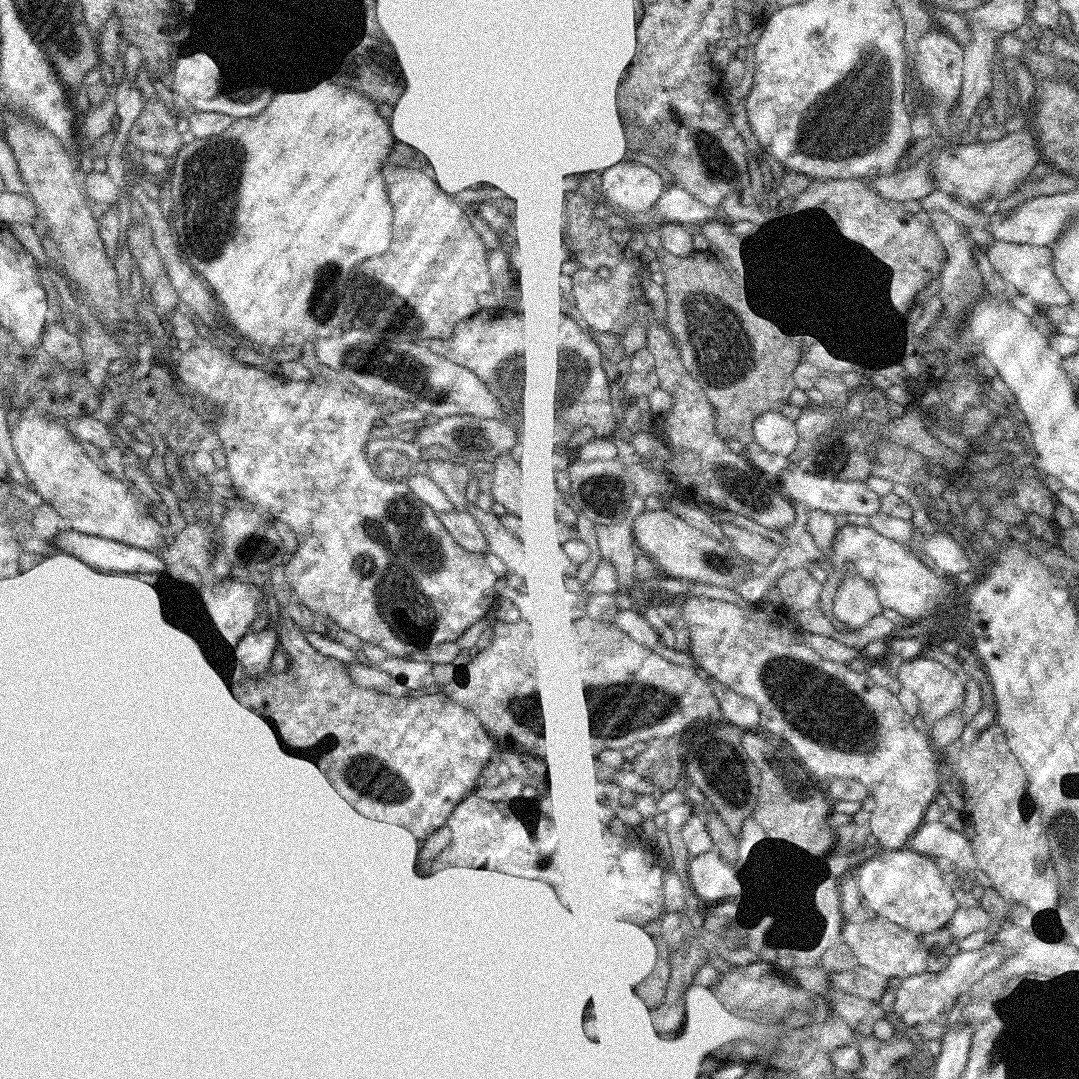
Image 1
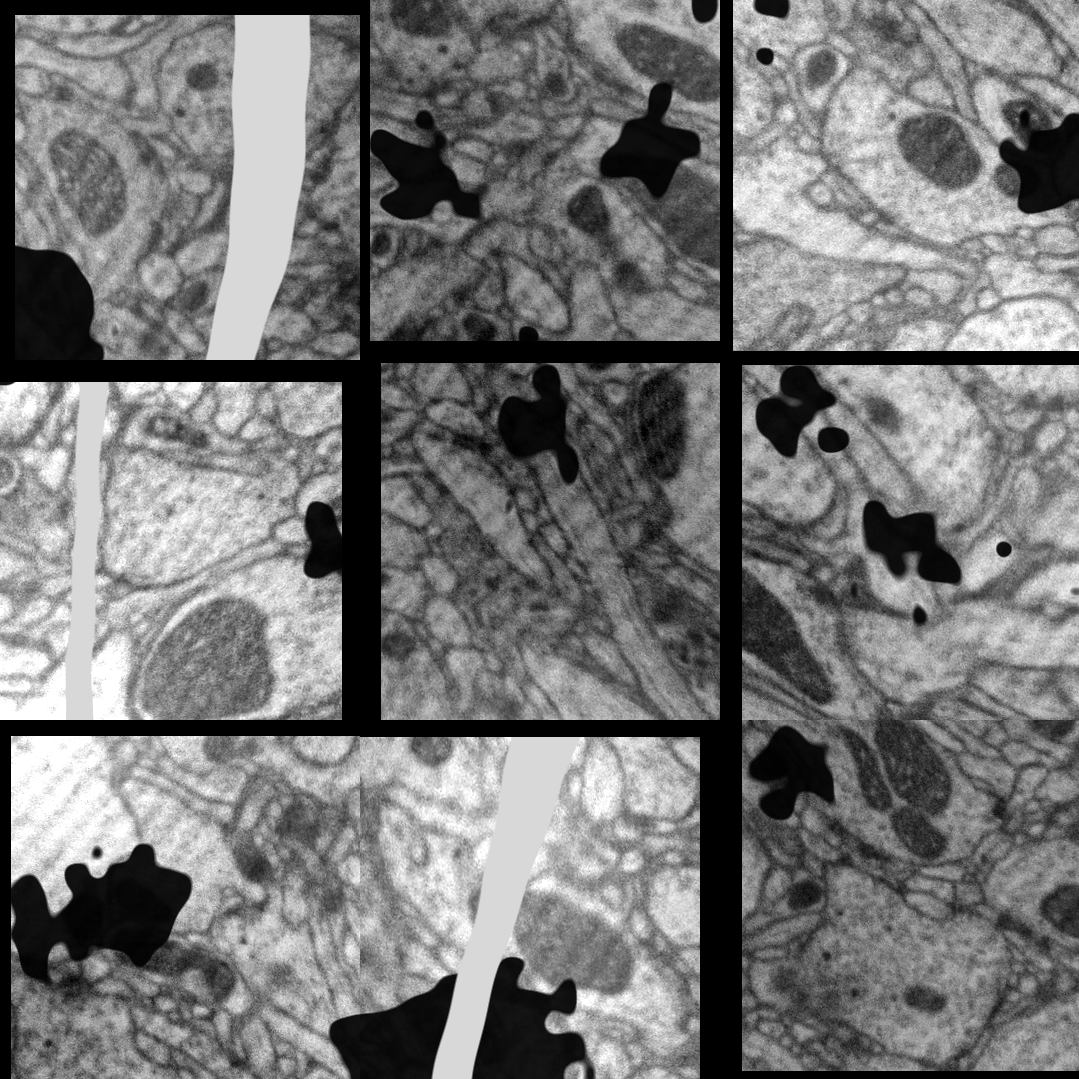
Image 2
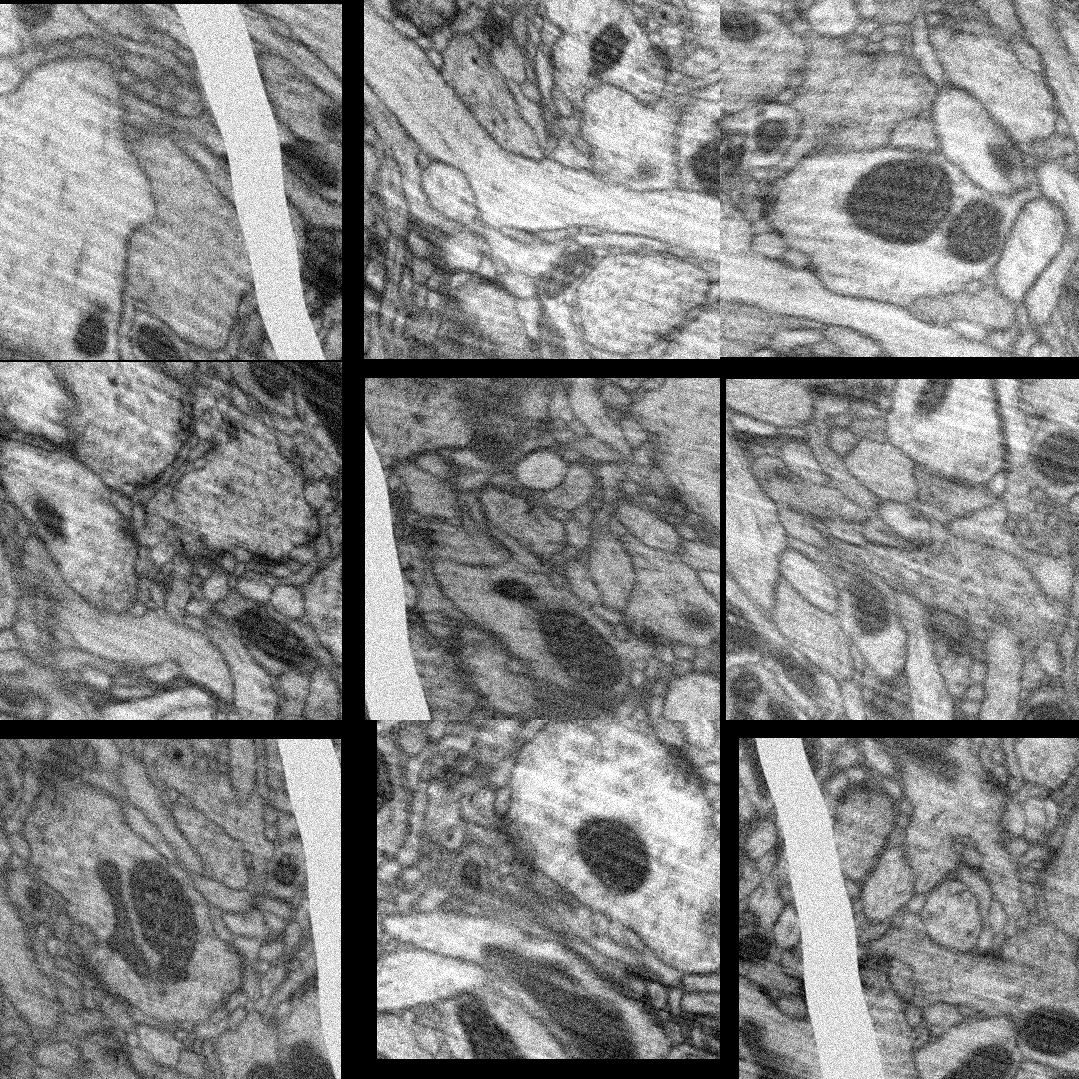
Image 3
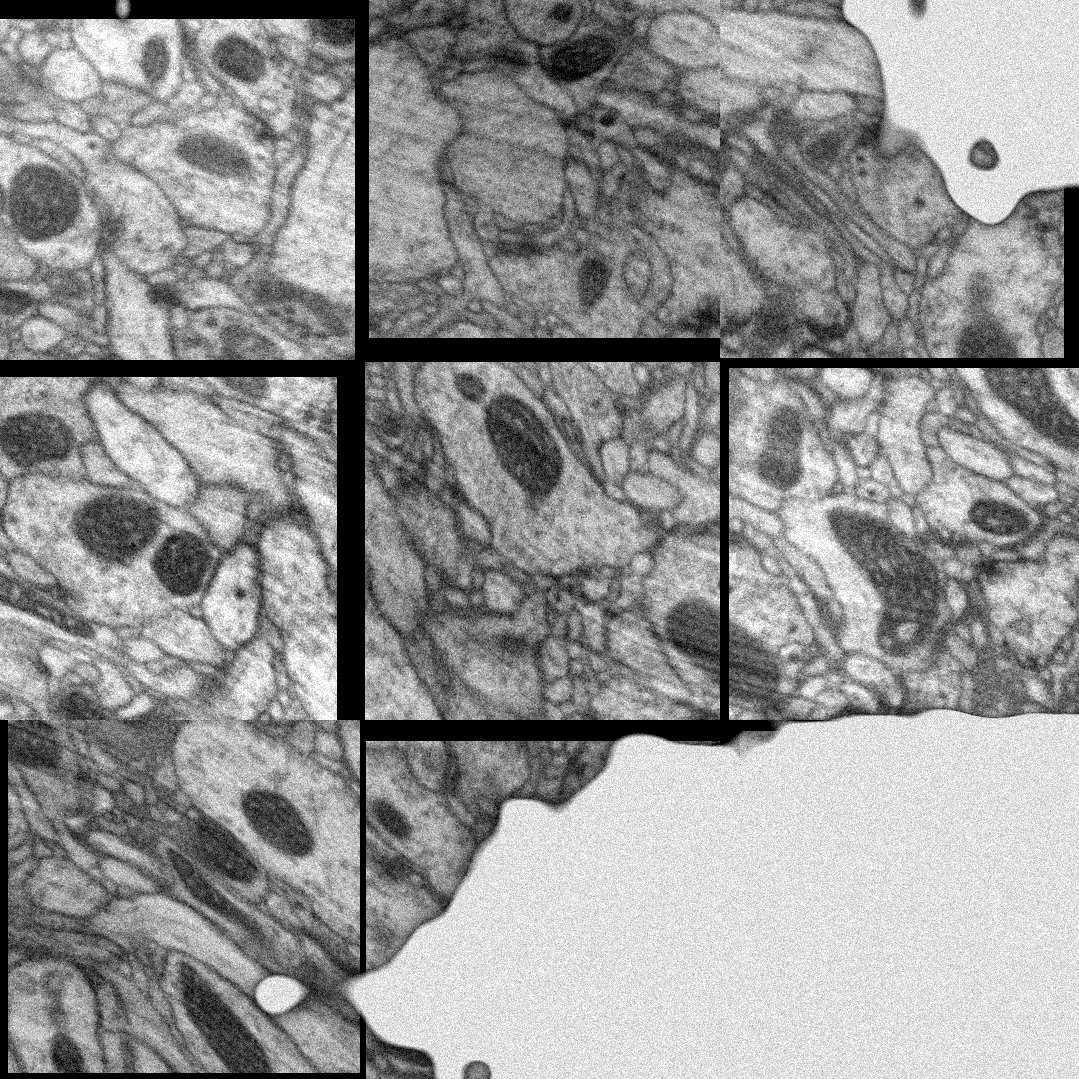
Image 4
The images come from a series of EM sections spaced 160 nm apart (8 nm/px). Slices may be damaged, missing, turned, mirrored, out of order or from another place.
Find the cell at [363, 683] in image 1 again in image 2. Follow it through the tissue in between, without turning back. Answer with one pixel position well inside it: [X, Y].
[924, 903]

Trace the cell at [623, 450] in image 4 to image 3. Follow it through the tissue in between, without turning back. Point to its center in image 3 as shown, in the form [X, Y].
[214, 893]

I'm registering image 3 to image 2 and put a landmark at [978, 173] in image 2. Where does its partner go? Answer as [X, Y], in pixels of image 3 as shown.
[939, 221]

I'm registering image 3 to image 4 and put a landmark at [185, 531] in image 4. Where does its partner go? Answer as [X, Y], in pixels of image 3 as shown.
[983, 200]

